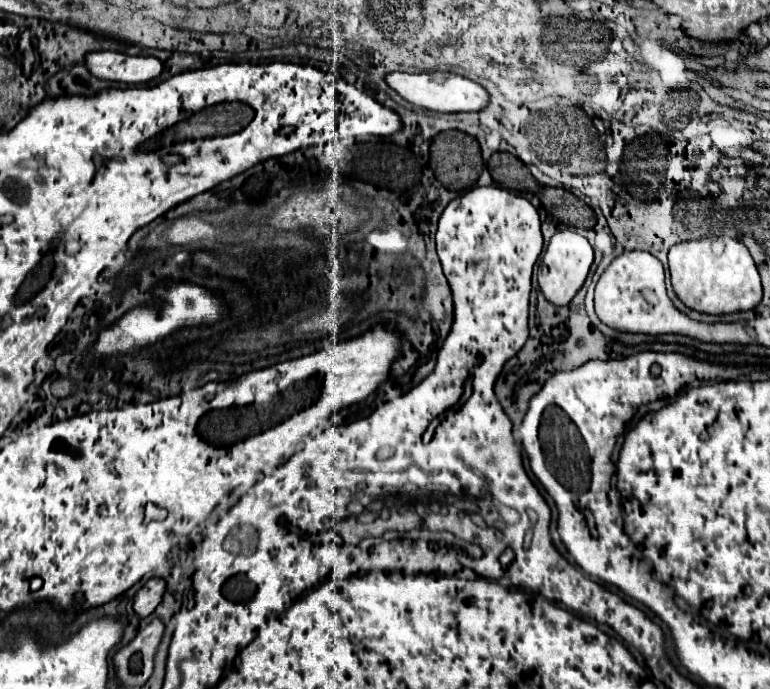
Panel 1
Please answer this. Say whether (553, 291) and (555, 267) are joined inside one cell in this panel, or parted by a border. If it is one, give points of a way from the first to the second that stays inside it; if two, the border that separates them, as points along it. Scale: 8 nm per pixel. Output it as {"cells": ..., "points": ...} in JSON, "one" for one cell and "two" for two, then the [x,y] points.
{"cells":"one","points":[[557,279]]}

